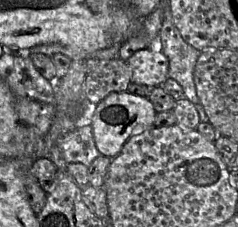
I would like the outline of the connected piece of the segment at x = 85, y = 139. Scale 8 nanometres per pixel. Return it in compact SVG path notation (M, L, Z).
M85 125L65 133L59 139L62 157L68 164L81 163L89 167L100 156L92 125Z

